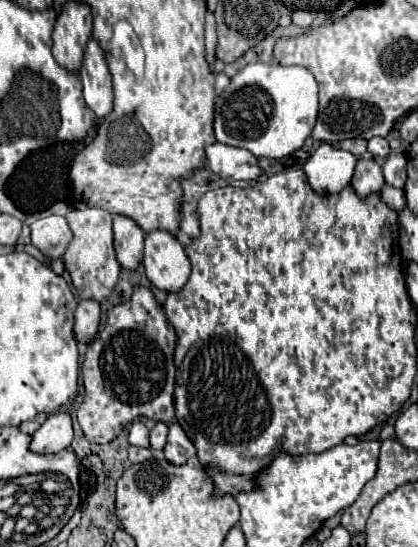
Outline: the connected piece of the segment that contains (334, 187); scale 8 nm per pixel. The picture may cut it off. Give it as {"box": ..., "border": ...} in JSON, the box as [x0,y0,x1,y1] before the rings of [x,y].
{"box":[302,143,358,195],"border":[[[320,143],[320,147],[310,153],[302,169],[306,173],[308,185],[316,193],[334,195],[350,185],[356,161],[358,157],[350,151],[344,151],[330,143]]]}

